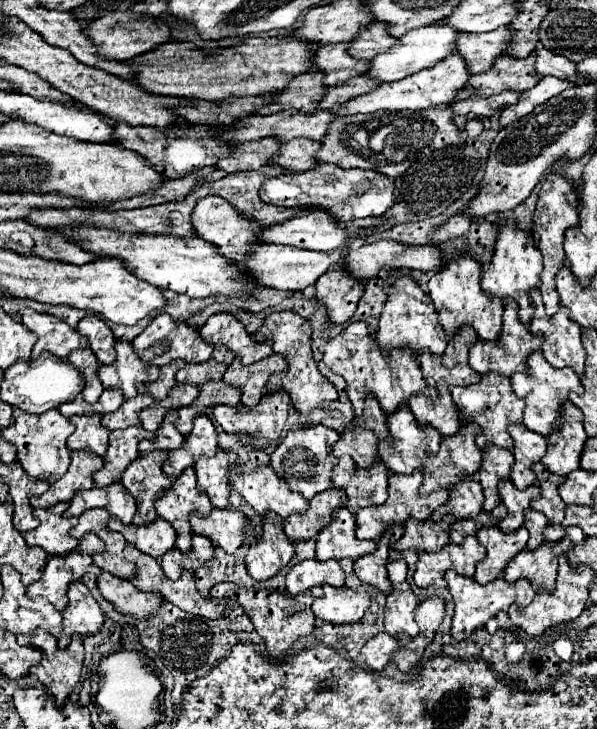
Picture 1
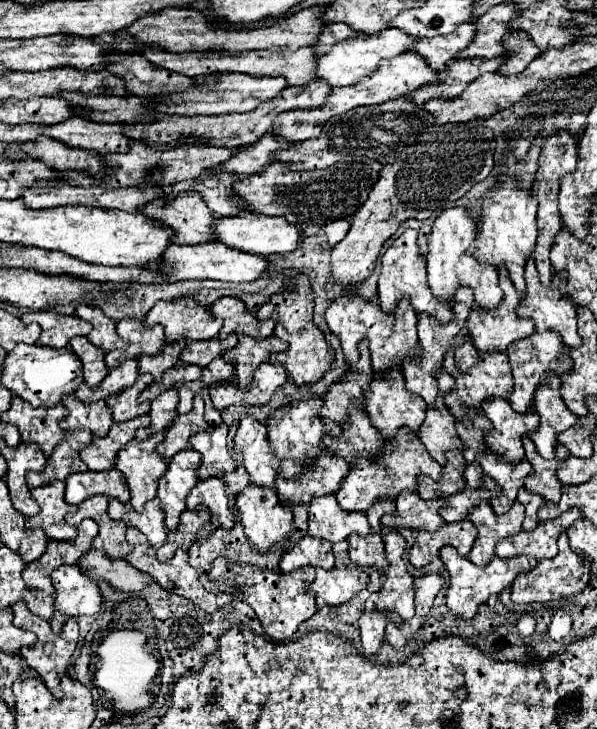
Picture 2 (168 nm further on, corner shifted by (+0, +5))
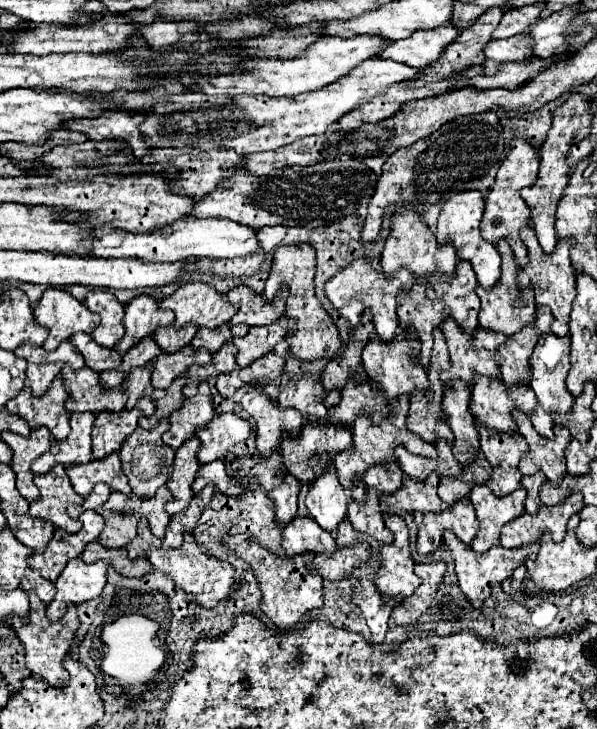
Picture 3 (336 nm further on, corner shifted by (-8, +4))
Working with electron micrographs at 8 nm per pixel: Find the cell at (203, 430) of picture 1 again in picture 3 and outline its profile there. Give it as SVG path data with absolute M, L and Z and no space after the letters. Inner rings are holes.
M200 382L198 394L194 398L184 400L182 408L170 414L170 430L164 432L162 440L170 448L180 448L180 444L196 432L196 428L206 426L214 416L212 408L212 394L206 382Z

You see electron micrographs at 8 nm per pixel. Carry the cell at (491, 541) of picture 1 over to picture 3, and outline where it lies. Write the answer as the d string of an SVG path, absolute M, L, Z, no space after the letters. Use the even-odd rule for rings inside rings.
M488 484L472 486L470 500L476 508L476 518L480 524L476 538L470 542L474 552L484 554L486 550L490 550L490 546L500 542L502 526L524 512L524 496L524 486L518 486L512 494L506 494L504 498L494 496Z

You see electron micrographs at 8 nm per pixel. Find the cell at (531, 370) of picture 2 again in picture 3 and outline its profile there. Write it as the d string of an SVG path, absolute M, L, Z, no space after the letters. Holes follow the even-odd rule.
M536 306L536 322L528 326L528 330L520 330L512 336L508 336L508 342L500 348L500 354L496 354L496 360L500 362L500 376L506 386L514 386L518 382L530 382L530 354L540 338L540 334L550 332L552 314L548 308Z

